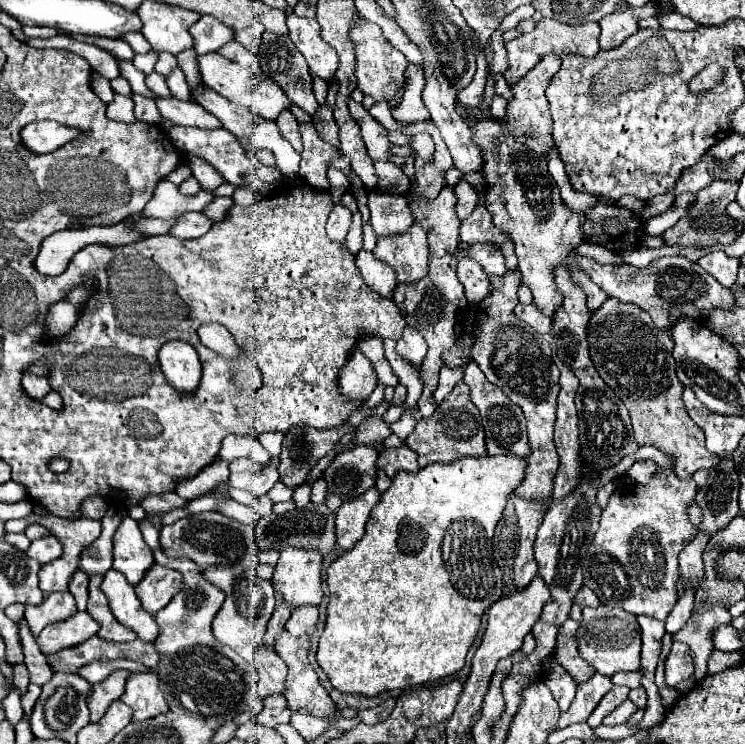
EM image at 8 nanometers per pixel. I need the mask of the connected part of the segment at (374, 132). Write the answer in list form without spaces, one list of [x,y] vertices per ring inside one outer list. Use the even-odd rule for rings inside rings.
[[[352,97],[348,99],[348,105],[350,105],[350,115],[358,121],[362,129],[362,137],[364,137],[368,155],[374,161],[390,161],[392,143],[388,139],[388,131],[360,103],[354,103]]]

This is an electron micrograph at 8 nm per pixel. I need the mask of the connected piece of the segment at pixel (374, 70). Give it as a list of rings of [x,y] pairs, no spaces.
[[[366,21],[352,27],[352,39],[356,43],[358,89],[376,101],[392,101],[400,91],[406,89],[406,83],[408,83],[406,75],[404,75],[406,67],[408,67],[406,57],[384,39],[382,29],[378,29],[376,25],[366,23]]]

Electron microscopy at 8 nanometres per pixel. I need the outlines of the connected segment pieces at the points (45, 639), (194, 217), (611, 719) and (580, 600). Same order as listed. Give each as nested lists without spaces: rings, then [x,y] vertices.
[[[76,611],[64,621],[50,623],[38,635],[38,645],[44,653],[54,653],[62,647],[78,645],[98,633],[98,621],[92,619],[86,611]]]
[[[192,211],[192,213],[180,215],[178,223],[174,223],[170,233],[174,237],[194,239],[194,237],[202,237],[204,233],[208,233],[210,227],[212,227],[212,221],[202,211],[196,211],[196,213]]]
[[[626,701],[622,705],[618,705],[608,717],[604,717],[604,725],[622,725],[630,719],[630,715],[634,715],[638,711],[638,707],[632,701]]]
[[[582,587],[582,589],[578,591],[578,595],[574,597],[574,605],[572,605],[572,611],[570,611],[570,619],[582,623],[582,611],[584,611],[586,607],[598,607],[598,605],[600,605],[600,601],[598,601],[598,597],[594,595],[594,591],[590,591],[588,587]]]

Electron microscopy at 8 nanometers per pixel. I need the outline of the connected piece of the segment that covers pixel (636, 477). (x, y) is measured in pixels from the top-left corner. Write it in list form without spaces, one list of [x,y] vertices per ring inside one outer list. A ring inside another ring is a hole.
[[[652,460],[636,461],[630,469],[628,469],[628,477],[634,481],[634,483],[646,483],[648,479],[658,469],[658,465]]]

